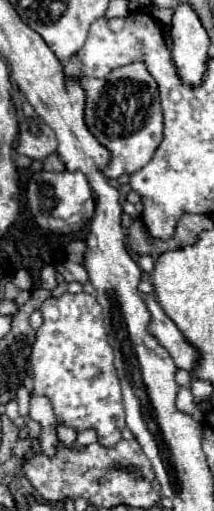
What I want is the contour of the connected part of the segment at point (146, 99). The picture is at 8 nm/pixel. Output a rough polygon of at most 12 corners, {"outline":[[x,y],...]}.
{"outline":[[142,62],[88,78],[86,124],[118,178],[162,142],[158,86]]}

